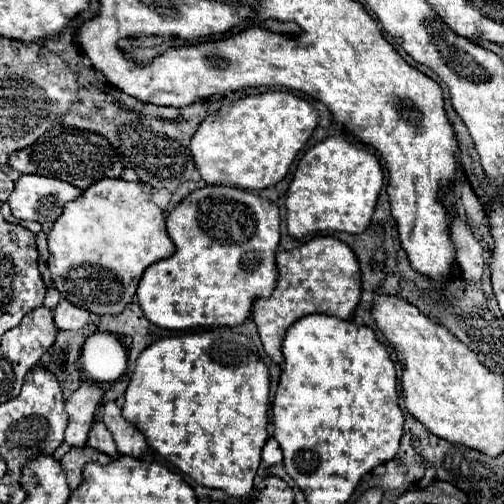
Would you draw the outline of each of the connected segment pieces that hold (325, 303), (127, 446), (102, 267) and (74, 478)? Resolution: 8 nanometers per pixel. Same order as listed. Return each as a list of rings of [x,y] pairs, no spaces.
[[[313,237],[305,245],[281,251],[277,255],[279,281],[269,299],[255,301],[253,319],[259,329],[259,337],[265,353],[275,361],[283,363],[281,343],[285,331],[301,317],[311,313],[335,315],[349,319],[361,299],[361,269],[351,247],[335,237]]]
[[[115,401],[105,403],[103,407],[103,423],[111,431],[119,455],[129,455],[129,457],[143,457],[149,451],[147,439],[143,439],[143,433],[135,429],[129,421],[123,419],[121,407]]]
[[[101,179],[81,193],[79,199],[63,207],[63,215],[47,233],[47,245],[53,261],[49,261],[53,285],[63,299],[97,315],[119,315],[135,297],[143,271],[155,261],[173,255],[173,241],[165,231],[165,213],[151,201],[139,183],[123,179]]]
[[[73,447],[61,459],[61,467],[67,473],[67,483],[69,483],[71,491],[81,485],[81,471],[83,471],[85,463],[89,463],[89,461],[107,465],[111,461],[111,457],[107,457],[105,453],[99,453],[97,449],[91,449],[91,447]]]

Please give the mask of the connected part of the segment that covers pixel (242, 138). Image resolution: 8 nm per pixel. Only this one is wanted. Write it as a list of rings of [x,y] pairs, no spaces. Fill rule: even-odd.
[[[265,91],[233,101],[215,115],[209,115],[191,141],[191,153],[205,183],[259,191],[287,175],[315,127],[317,109],[307,99],[289,91]]]

